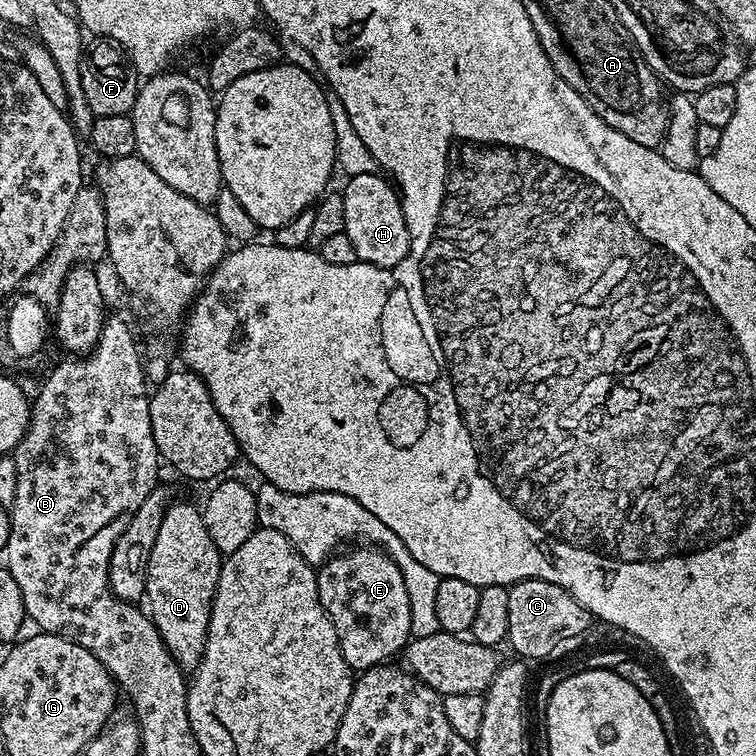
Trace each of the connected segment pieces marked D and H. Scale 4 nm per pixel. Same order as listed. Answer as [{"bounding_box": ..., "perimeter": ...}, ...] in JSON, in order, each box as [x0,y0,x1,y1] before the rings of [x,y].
[{"bounding_box":[144,503,222,670],"perimeter":[[[169,503],[166,514],[162,518],[162,526],[158,529],[158,538],[154,542],[154,550],[150,550],[148,577],[144,587],[144,596],[148,605],[150,619],[160,631],[168,652],[176,663],[185,670],[195,670],[202,662],[202,654],[206,650],[206,638],[210,626],[210,610],[214,602],[214,594],[220,577],[222,553],[214,546],[214,538],[210,538],[210,530],[206,530],[203,511],[192,504]]]},{"bounding_box":[342,173,410,268],"perimeter":[[[377,173],[358,174],[357,176],[347,177],[348,185],[342,189],[344,205],[346,206],[346,226],[344,232],[354,242],[354,254],[361,265],[374,268],[393,268],[406,258],[410,250],[410,234],[406,226],[404,211],[400,205],[400,197],[397,189],[383,175]]]}]

